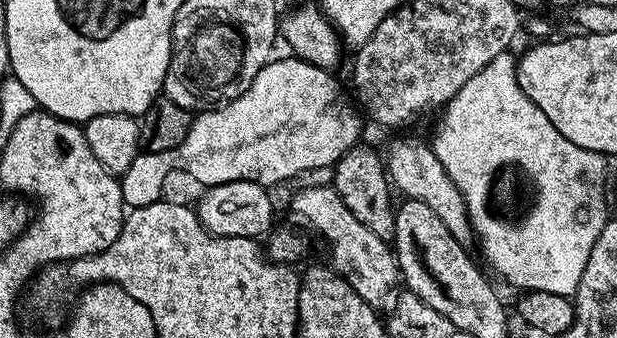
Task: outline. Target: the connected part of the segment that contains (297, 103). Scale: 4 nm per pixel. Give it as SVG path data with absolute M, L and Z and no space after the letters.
M288 57L272 59L258 71L257 77L253 78L248 90L236 99L218 108L198 113L192 119L184 141L173 150L140 151L119 180L124 205L128 209L140 208L160 200L163 180L174 170L190 173L204 188L241 180L273 188L273 185L303 172L325 167L328 169L350 148L356 147L363 130L362 115L350 95L343 92L333 76L335 74L299 57Z

